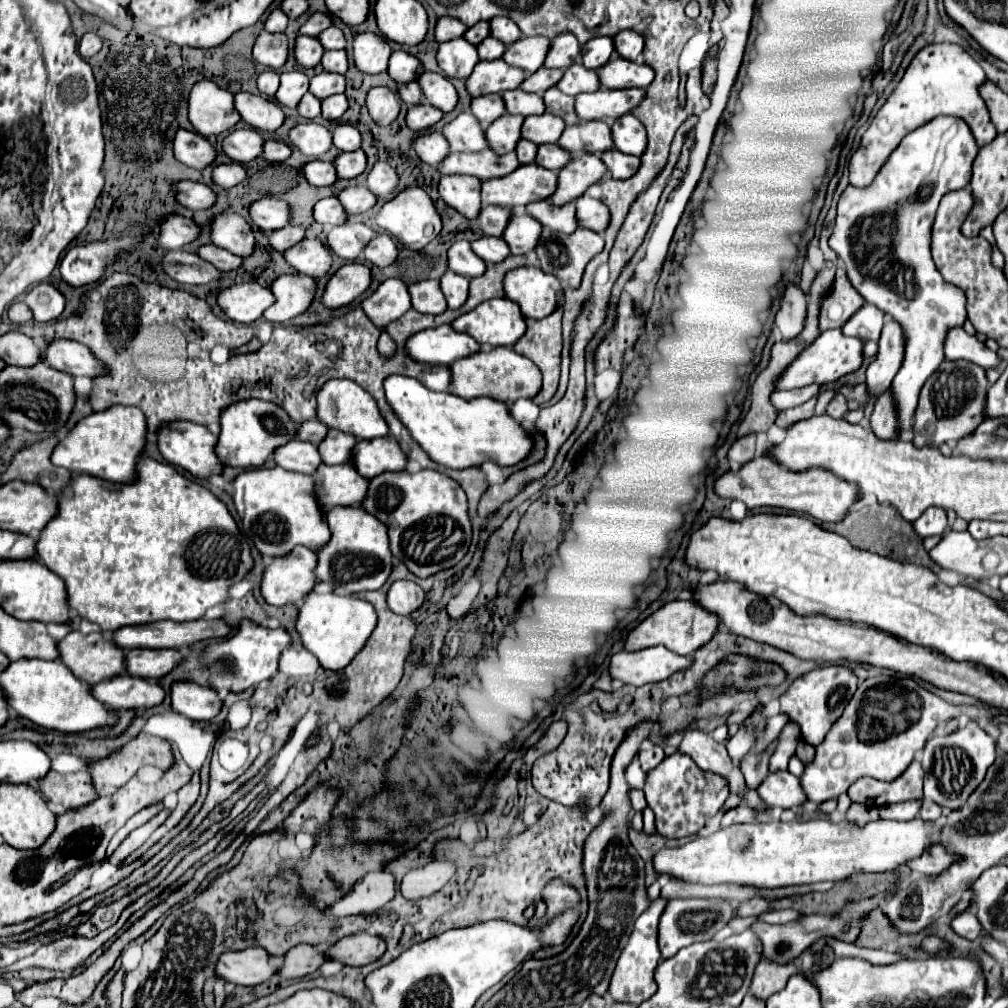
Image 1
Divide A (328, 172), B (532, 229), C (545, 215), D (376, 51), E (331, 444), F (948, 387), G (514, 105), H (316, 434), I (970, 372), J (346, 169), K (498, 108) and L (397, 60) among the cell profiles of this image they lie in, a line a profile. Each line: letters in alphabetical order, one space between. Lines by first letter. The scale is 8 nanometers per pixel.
A
B
C
D
E
F I
G
H
J
K
L

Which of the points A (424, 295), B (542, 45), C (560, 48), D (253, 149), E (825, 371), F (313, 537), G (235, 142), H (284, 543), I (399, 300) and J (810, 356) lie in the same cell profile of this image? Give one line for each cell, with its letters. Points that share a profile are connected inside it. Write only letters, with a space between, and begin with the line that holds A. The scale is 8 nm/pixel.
A
B
C
D G
E J
F H
I

